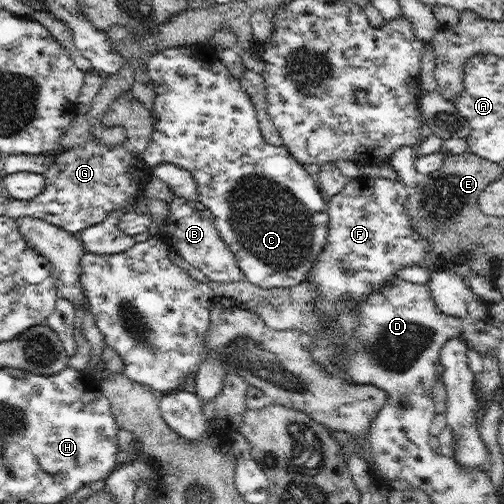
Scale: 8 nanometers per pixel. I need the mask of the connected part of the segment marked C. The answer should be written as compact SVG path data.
M208 42L177 46L176 48L164 48L154 53L147 62L151 81L154 83L156 97L154 97L154 112L157 114L158 123L154 125L150 142L141 155L145 163L154 168L162 163L172 163L180 168L185 168L196 179L199 198L213 214L213 223L224 239L228 248L234 253L239 269L252 284L260 288L292 287L300 284L308 278L309 270L316 264L320 253L327 241L329 231L328 203L322 194L316 177L310 175L304 165L300 164L294 155L284 145L274 146L262 136L258 122L257 112L250 96L243 90L241 82L227 69L227 66L219 59L219 51L214 50Z

